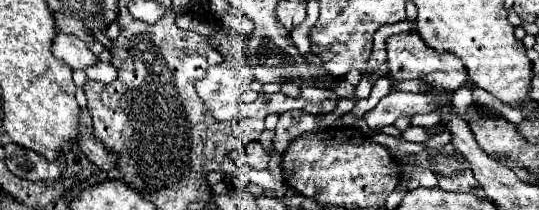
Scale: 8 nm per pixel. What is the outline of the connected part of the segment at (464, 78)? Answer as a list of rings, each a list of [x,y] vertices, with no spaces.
[[[400,33],[392,35],[386,41],[386,51],[388,51],[388,65],[392,71],[394,81],[406,81],[406,79],[422,79],[428,85],[436,89],[446,89],[446,91],[456,91],[468,83],[468,75],[464,71],[462,61],[452,55],[452,53],[438,53],[432,47],[428,47],[420,35],[414,33]]]

